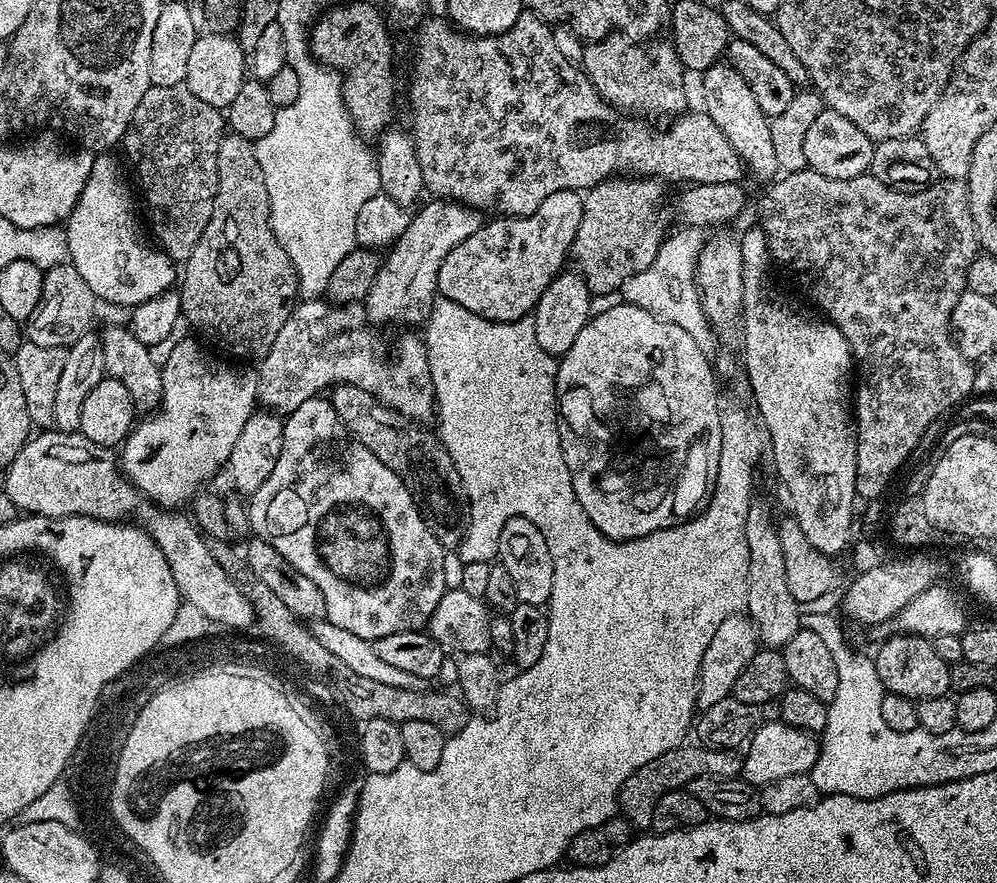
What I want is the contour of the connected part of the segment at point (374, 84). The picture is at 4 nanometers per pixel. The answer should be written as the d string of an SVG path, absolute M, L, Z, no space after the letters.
M340 4L333 12L326 12L311 25L311 55L324 67L340 73L344 105L360 136L379 137L389 127L392 91L396 88L392 77L392 36L379 10L372 4Z

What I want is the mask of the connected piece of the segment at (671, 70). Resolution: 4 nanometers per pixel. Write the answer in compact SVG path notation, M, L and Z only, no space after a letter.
M613 34L603 40L584 45L582 67L602 98L628 114L672 112L680 114L689 107L688 92L684 89L686 69L671 43L652 44L648 52L639 48L623 34Z

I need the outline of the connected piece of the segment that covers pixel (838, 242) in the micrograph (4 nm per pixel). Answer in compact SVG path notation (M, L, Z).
M804 168L800 172L789 172L781 175L775 182L769 183L760 200L759 227L764 229L768 239L768 250L772 253L772 259L777 265L785 264L792 272L804 276L806 283L812 287L812 300L815 307L827 319L831 320L838 330L846 338L846 342L852 347L855 367L858 369L858 379L854 384L854 427L856 429L856 467L859 469L860 491L866 496L875 496L884 488L885 477L896 468L896 464L904 464L906 454L912 456L921 445L916 438L920 437L920 431L926 432L932 428L931 424L943 414L947 408L952 408L956 403L967 401L973 395L972 387L976 384L976 372L973 361L967 360L960 352L956 344L956 338L952 331L952 311L958 306L958 298L968 287L968 271L970 262L981 251L980 239L974 230L974 218L970 214L970 202L968 201L968 185L962 180L937 179L926 188L915 190L901 190L891 188L878 178L870 174L858 178L826 178L826 174L818 174L811 168Z

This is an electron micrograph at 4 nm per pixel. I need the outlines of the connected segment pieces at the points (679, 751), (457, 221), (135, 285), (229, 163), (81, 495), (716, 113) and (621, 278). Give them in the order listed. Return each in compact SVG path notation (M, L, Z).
M685 742L674 750L666 750L666 754L658 754L654 762L646 762L646 766L634 770L634 774L626 778L618 797L618 808L633 829L651 829L654 806L658 806L658 798L662 798L662 794L672 792L676 788L687 789L688 784L694 782L694 778L734 780L741 775L742 760L735 751L695 743Z
M432 198L429 201L428 205L425 203L419 209L420 213L417 211L413 215L410 226L406 226L406 234L402 234L402 238L387 249L378 278L374 278L368 299L363 301L364 310L373 325L423 325L432 313L432 304L438 299L438 270L442 270L446 254L450 254L458 242L466 242L470 234L480 229L482 217L477 209L459 204L457 200Z
M112 154L97 155L92 162L90 178L74 210L68 215L66 231L68 259L78 274L82 274L86 286L94 290L96 299L131 310L169 291L177 283L178 268L159 247L144 241L132 192L123 180L120 164Z
M225 134L220 140L214 210L210 214L210 222L206 222L206 230L202 230L202 238L198 238L198 246L194 246L190 258L183 261L178 291L183 319L189 320L198 331L205 332L218 347L225 348L229 357L241 356L244 362L265 356L298 303L298 274L294 270L294 262L290 262L290 254L282 250L270 226L268 183L262 174L255 147L244 137Z
M44 430L33 435L28 443L22 446L22 450L6 466L8 472L4 476L2 491L14 502L16 508L24 514L34 516L88 516L91 520L110 520L113 522L124 522L135 514L148 537L155 542L158 550L166 558L168 566L176 574L179 581L181 596L188 596L189 600L198 608L203 608L209 616L216 620L223 620L228 624L247 624L249 619L250 602L238 590L236 583L218 566L214 554L206 550L206 539L199 528L187 515L179 516L176 512L167 512L164 508L155 508L155 503L142 501L142 493L132 485L131 480L124 475L119 463L118 456L113 449L104 448L98 442L90 442L80 431L62 432L59 430Z
M721 62L710 66L702 73L704 80L704 104L703 111L707 112L710 118L714 118L714 126L726 134L730 146L738 154L738 158L747 171L752 172L763 182L772 182L777 179L780 167L778 166L778 157L774 155L774 145L770 138L770 126L768 125L770 117L764 113L762 106L754 98L750 86L746 86L746 78L738 74L732 65L727 62Z
M617 174L583 193L582 222L578 222L578 234L572 243L570 256L573 261L576 259L575 267L588 283L589 292L597 297L619 293L627 280L634 278L634 274L642 274L642 270L654 262L666 238L664 216L660 213L664 208L664 188L665 185L655 178Z

